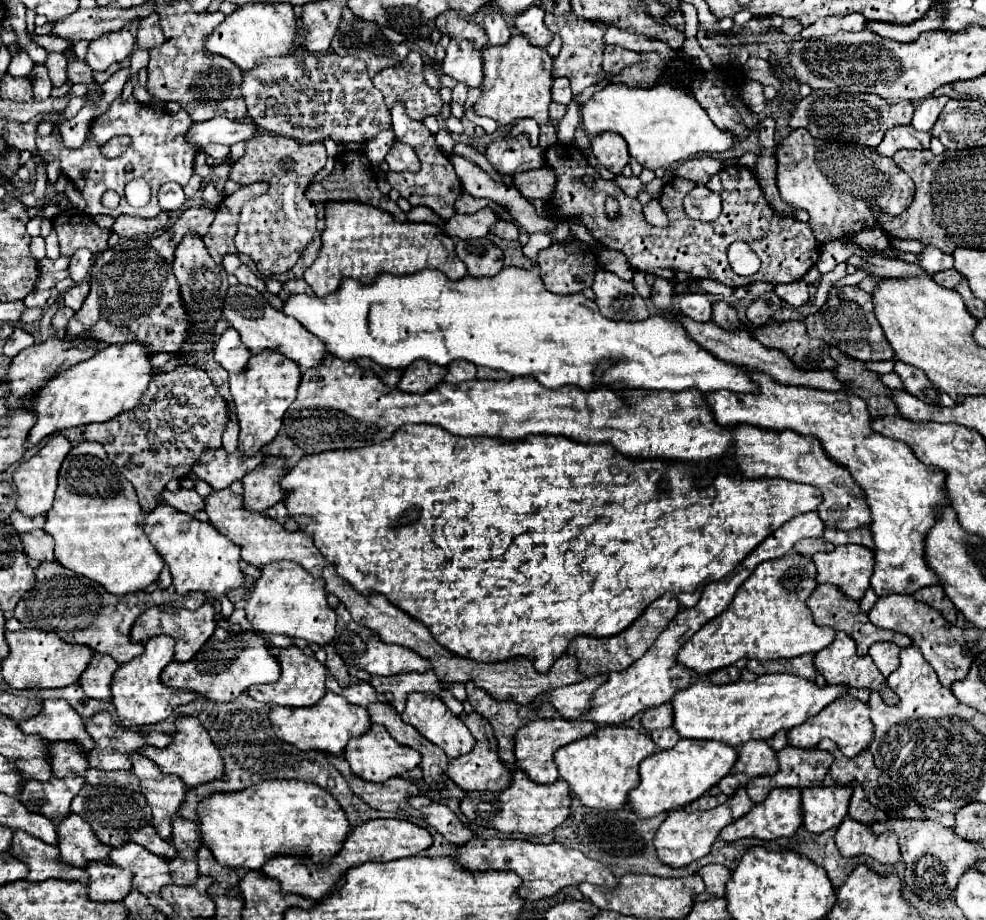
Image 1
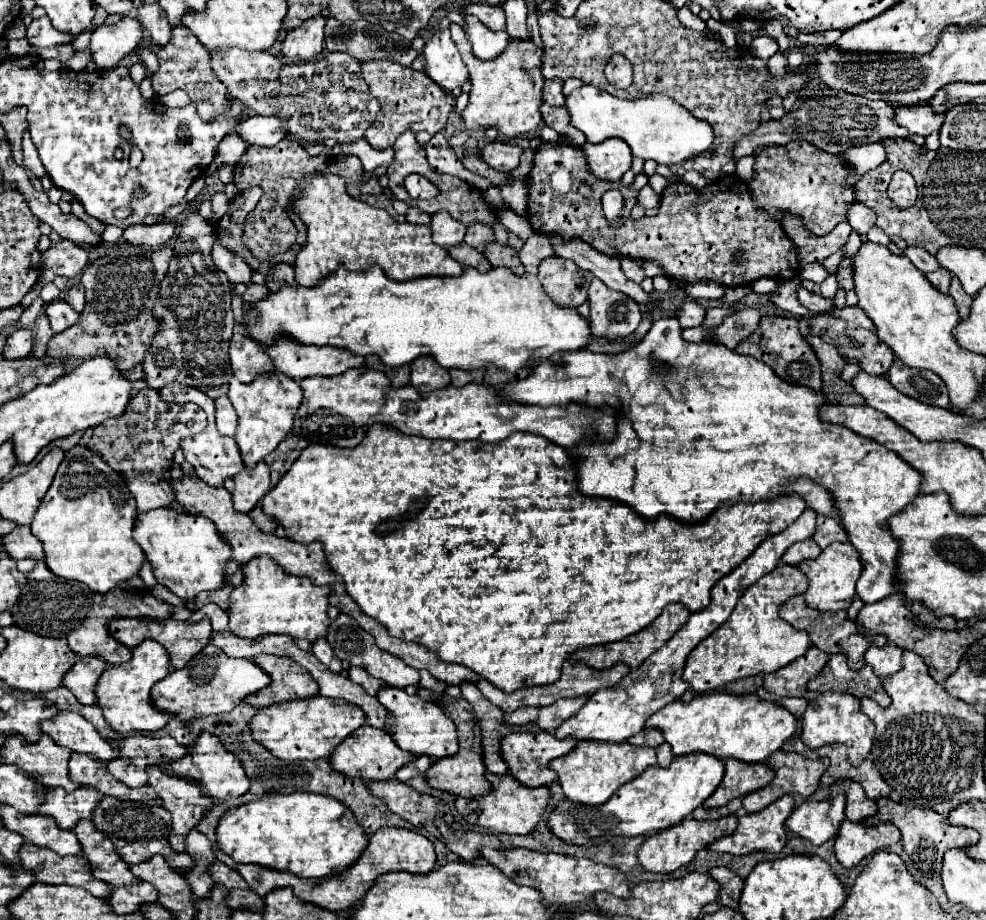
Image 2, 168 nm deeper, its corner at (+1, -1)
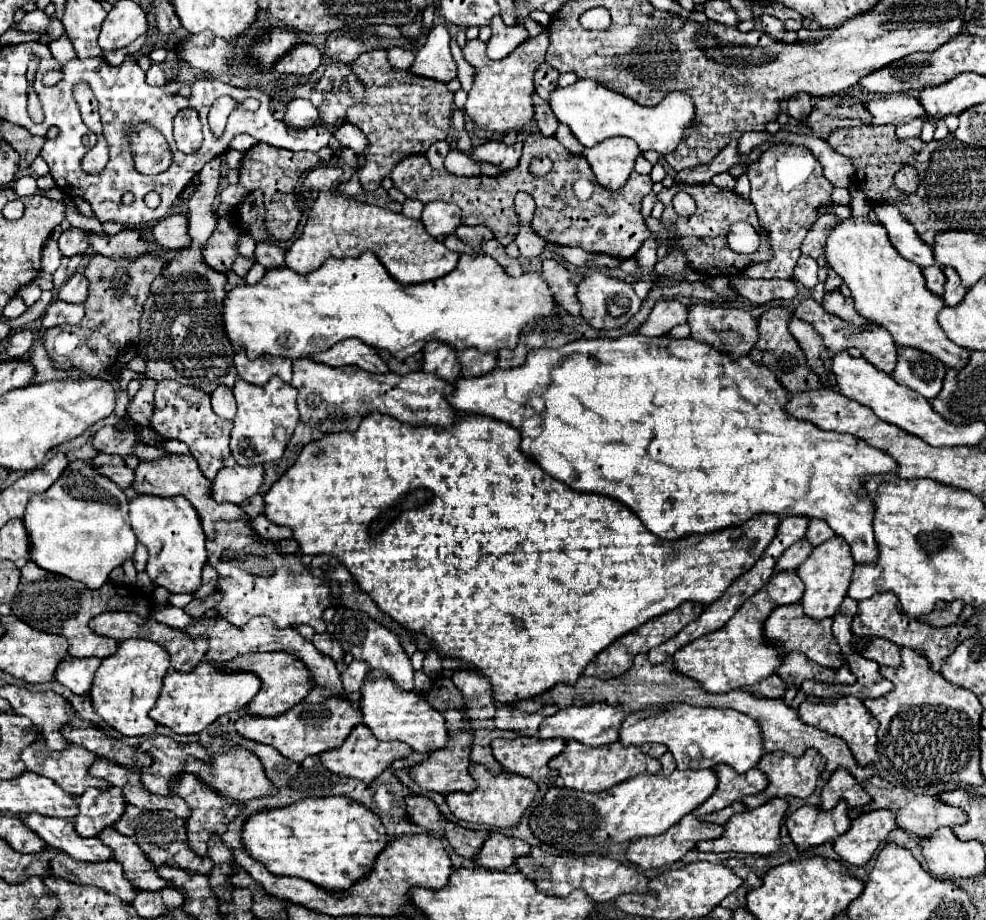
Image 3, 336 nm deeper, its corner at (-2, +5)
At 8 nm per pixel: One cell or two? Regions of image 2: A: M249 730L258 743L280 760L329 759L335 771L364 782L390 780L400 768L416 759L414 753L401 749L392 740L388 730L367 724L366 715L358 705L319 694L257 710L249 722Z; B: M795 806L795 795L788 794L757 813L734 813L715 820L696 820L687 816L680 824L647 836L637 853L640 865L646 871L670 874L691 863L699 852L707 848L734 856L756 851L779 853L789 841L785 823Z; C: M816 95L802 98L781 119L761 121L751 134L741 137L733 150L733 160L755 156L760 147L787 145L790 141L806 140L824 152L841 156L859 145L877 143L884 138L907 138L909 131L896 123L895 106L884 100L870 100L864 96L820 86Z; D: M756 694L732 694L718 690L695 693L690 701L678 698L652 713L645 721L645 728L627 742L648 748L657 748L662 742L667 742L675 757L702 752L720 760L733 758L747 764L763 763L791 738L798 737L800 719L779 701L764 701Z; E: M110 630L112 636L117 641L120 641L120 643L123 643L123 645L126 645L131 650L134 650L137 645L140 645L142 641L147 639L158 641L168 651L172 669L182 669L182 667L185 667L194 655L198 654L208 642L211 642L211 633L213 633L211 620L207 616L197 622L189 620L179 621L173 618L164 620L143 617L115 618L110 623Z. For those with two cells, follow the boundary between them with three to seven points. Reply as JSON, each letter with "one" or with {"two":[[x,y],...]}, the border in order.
{"A":{"two":[[366,724],[356,728],[331,753],[329,758]]},"B":{"two":[[740,813],[733,831],[717,838],[709,847]]},"C":"one","D":{"two":[[645,728],[658,728],[665,741]]},"E":"one"}

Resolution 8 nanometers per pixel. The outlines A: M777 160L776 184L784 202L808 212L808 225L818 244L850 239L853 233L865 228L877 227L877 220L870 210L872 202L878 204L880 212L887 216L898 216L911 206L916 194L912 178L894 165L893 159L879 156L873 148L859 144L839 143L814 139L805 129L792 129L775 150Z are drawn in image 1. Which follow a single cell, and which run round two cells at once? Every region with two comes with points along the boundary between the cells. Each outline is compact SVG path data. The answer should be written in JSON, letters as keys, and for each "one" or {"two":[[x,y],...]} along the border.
{"A":"one"}

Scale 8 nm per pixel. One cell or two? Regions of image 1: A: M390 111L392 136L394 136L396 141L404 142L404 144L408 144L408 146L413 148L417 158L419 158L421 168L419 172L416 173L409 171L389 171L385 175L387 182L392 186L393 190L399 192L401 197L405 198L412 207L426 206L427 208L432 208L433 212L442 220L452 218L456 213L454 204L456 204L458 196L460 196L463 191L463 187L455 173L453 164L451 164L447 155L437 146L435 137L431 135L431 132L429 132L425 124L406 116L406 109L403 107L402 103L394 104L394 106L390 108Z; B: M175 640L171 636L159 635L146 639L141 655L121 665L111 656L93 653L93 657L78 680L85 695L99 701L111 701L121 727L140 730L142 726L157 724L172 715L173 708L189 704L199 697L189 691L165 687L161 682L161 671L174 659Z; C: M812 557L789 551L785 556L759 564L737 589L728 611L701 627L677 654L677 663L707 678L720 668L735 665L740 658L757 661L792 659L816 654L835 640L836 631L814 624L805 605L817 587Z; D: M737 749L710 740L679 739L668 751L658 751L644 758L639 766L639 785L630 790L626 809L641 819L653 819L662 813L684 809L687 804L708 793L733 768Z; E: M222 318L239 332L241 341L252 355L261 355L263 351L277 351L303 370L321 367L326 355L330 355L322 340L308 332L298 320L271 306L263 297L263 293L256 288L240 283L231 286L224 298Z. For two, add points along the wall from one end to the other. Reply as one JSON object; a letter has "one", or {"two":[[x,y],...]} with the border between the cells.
{"A":"one","B":{"two":[[119,665],[112,674],[110,700]]},"C":"one","D":"one","E":"one"}

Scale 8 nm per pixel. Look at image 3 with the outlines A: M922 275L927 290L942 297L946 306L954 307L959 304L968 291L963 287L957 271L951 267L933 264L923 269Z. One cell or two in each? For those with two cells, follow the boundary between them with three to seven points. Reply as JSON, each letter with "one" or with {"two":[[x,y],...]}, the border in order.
{"A":{"two":[[941,266],[940,269],[944,275],[942,296]]}}

